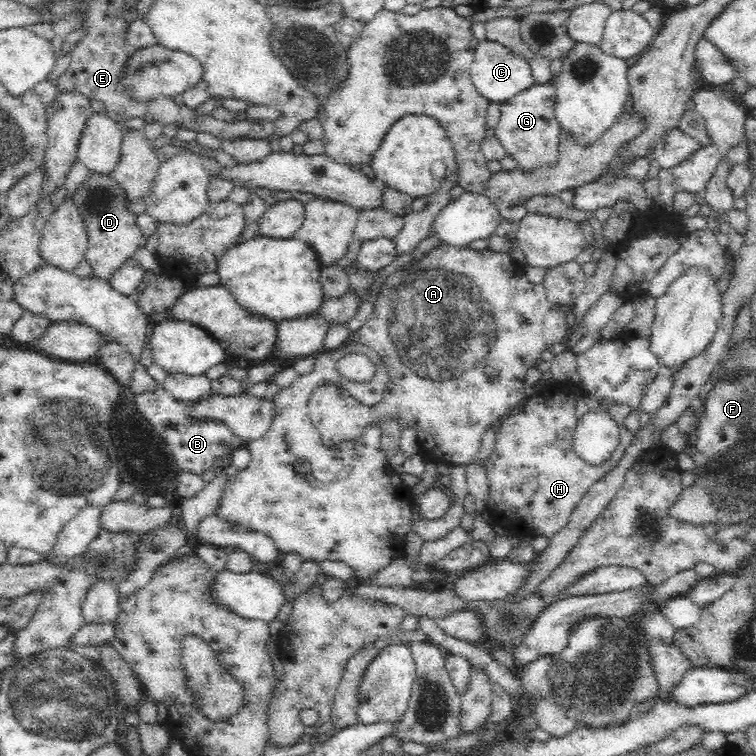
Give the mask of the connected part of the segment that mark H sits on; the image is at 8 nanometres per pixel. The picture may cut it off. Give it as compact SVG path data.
M550 380L543 384L539 392L527 397L521 407L504 417L499 423L495 434L495 445L485 466L489 490L485 501L485 512L490 515L492 524L499 525L517 538L533 541L538 536L546 536L552 540L573 517L574 510L590 487L608 474L618 460L622 458L626 446L632 442L633 433L625 427L626 417L634 412L624 402L612 402L605 405L608 414L617 422L621 432L619 444L598 466L584 462L573 449L573 434L577 422L581 419L584 410L576 410L582 400L586 400L588 392L582 386L572 385L569 381L556 382Z

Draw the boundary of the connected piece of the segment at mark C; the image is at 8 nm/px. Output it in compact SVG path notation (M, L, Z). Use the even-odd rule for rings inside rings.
M486 40L479 42L475 50L475 58L469 71L471 82L477 92L489 103L506 103L516 94L528 90L534 85L529 63L518 54L512 53L502 44Z

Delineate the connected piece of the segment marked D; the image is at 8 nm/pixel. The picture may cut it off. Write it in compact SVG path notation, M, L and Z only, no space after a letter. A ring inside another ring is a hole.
M90 173L88 179L72 192L70 197L73 199L73 202L76 202L80 206L81 217L85 219L86 230L89 236L85 259L90 263L92 277L100 279L100 281L110 282L113 274L129 258L132 258L132 255L134 255L140 246L140 240L143 238L143 235L136 224L137 215L127 209L122 189L116 185L111 176Z

